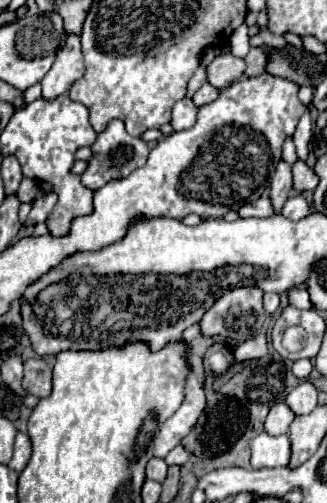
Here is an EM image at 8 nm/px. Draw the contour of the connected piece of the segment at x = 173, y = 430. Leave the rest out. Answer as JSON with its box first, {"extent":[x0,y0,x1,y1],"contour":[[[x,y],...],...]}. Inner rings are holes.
{"extent":[154,370,206,458],"contour":[[[192,370],[188,374],[186,384],[186,398],[182,406],[164,422],[164,428],[160,428],[158,436],[154,438],[154,456],[164,458],[174,446],[180,444],[180,440],[190,432],[190,428],[196,424],[200,412],[206,406],[202,378]]]}

